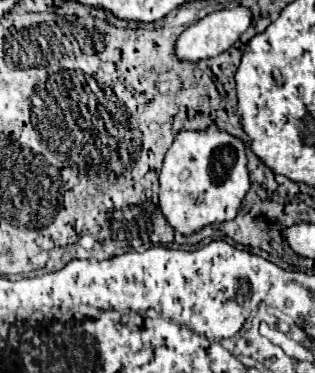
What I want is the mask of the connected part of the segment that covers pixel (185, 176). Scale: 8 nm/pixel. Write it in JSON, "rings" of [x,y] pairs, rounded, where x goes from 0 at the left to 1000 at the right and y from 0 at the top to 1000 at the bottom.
{"rings":[[[686,338],[648,354],[571,354],[508,456],[508,563],[565,627],[597,633],[648,606],[743,590],[787,504],[781,413],[756,370]]]}

